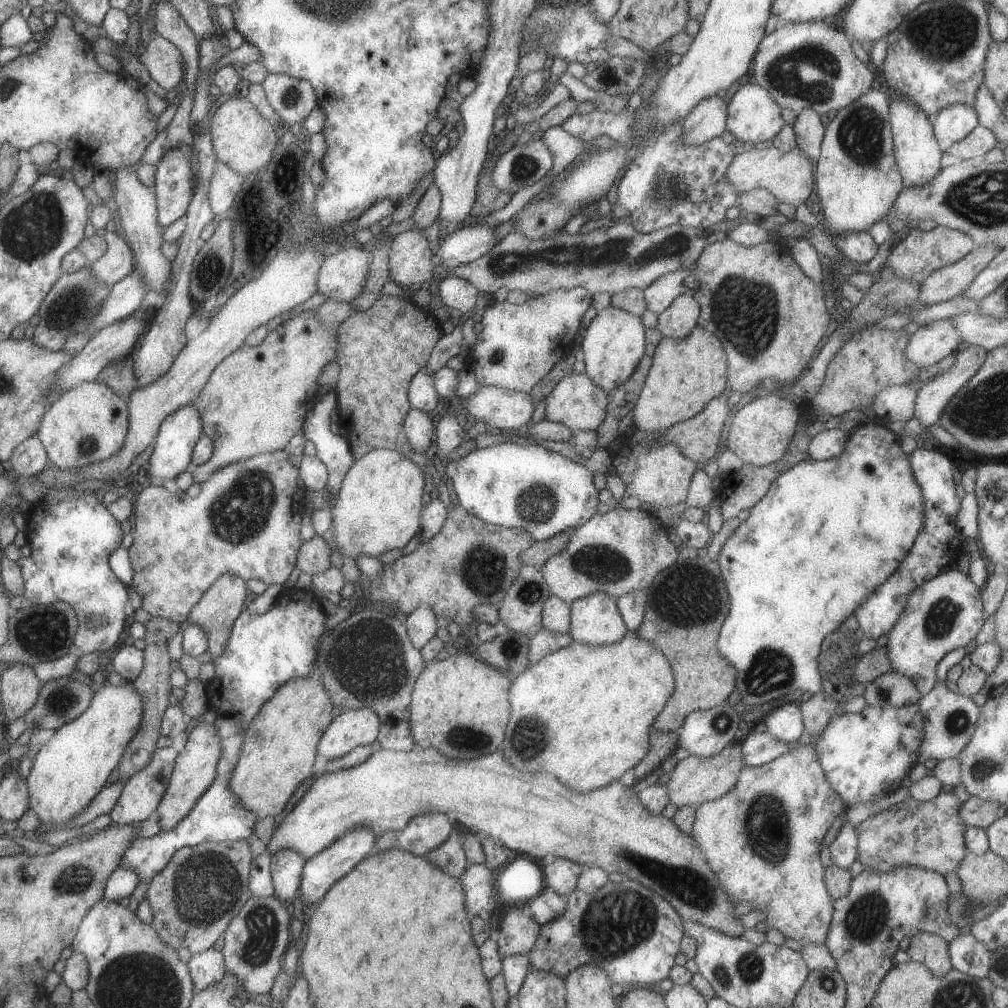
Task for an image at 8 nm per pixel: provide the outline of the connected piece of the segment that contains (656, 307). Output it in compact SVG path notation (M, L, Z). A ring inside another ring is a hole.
M693 261L688 267L680 268L675 272L659 275L651 281L642 291L644 292L644 301L647 311L658 315L664 311L671 301L681 293L689 293L683 286L683 278L696 269L696 262Z

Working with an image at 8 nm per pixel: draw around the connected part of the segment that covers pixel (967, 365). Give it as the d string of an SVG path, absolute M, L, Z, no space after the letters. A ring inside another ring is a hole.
M968 345L955 352L953 364L926 382L916 392L914 417L921 426L936 424L948 400L967 382L982 365L987 350L979 345Z

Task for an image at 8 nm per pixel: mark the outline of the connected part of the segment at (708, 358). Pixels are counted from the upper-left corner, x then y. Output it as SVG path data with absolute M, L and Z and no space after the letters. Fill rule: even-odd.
M695 325L687 336L680 339L662 336L651 357L649 372L633 407L633 424L640 431L658 435L676 422L694 417L714 396L725 393L727 382L725 351L721 348L719 339L702 326Z

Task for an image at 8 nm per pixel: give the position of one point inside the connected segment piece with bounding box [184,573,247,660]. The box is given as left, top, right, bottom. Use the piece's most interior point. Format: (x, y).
(215, 612)

